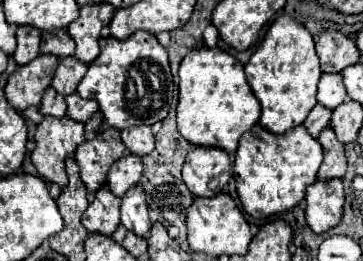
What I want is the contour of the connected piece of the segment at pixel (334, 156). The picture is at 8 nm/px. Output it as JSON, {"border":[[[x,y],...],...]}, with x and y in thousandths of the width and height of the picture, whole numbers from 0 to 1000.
{"border":[[[898,483],[882,506],[876,544],[893,567],[893,621],[876,651],[876,690],[904,690],[904,682],[942,682],[953,659],[953,598],[948,598],[948,552],[931,544],[920,498]]]}

